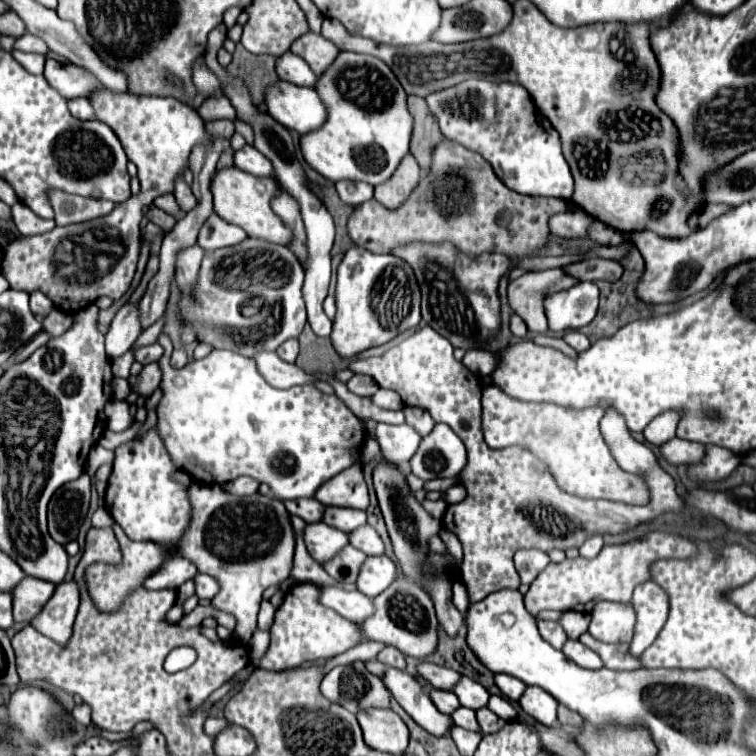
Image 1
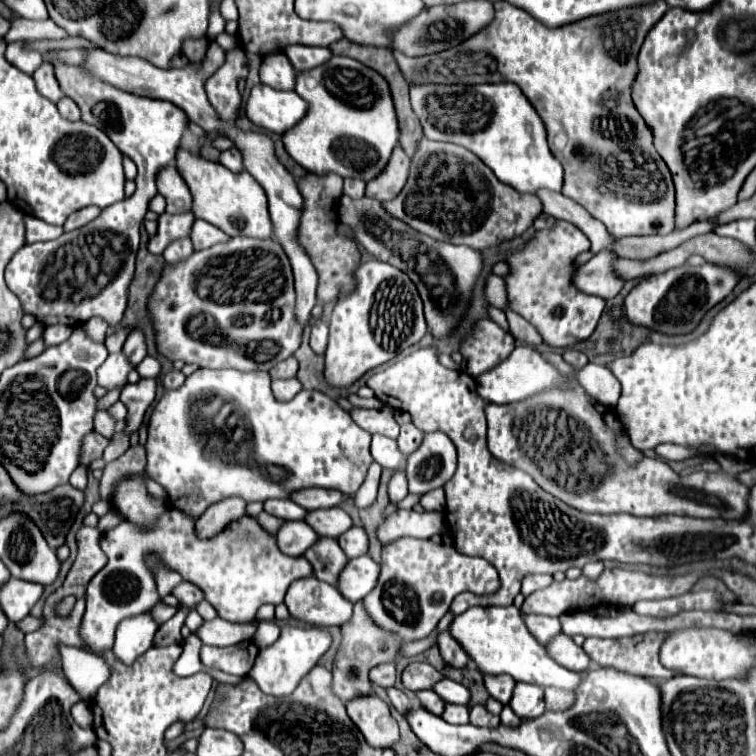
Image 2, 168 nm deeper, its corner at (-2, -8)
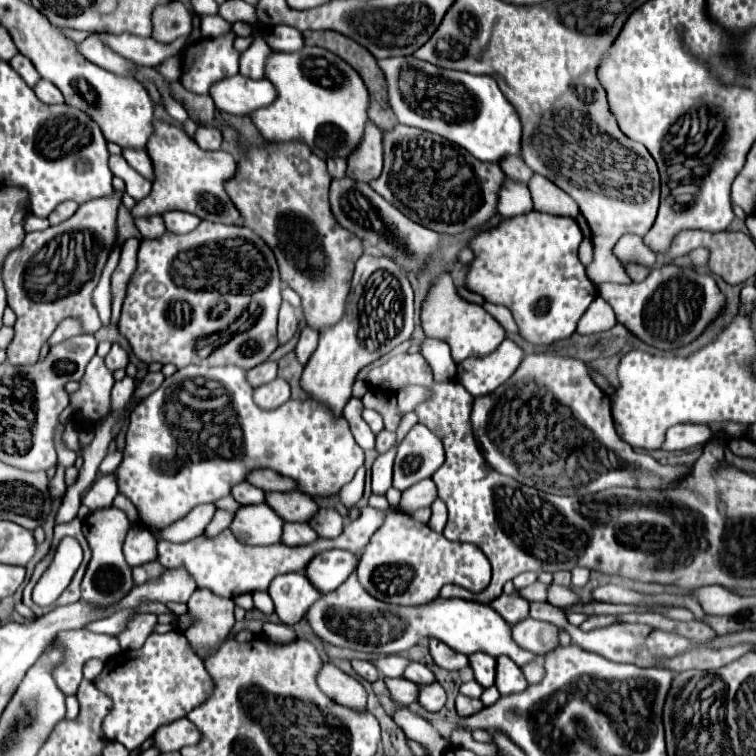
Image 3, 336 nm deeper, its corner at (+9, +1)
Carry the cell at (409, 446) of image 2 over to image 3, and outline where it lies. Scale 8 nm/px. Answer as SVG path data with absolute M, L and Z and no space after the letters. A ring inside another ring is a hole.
M382 430L378 436L376 436L376 452L378 454L384 454L388 448L392 448L396 442L396 434L394 432L388 432L388 430Z

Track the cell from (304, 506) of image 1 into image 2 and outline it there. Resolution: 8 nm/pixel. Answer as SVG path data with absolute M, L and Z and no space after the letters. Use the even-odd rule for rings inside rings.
M291 499L265 501L265 511L275 517L281 517L285 521L305 521L305 517L307 517L307 511L303 507L299 507L297 503L293 503Z

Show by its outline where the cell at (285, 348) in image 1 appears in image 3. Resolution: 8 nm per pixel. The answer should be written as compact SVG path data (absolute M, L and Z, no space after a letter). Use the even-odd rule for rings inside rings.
M262 362L260 366L252 368L246 372L246 380L250 382L250 386L258 388L262 384L268 384L276 378L276 372L278 372L278 364L276 362Z

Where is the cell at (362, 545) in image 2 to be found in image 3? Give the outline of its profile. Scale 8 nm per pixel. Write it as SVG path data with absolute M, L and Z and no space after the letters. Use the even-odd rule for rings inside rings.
M318 508L308 524L322 538L336 538L344 528L344 518L334 508Z

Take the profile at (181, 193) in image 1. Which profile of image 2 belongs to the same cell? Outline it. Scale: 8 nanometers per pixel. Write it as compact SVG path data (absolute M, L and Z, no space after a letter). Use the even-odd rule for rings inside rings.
M175 163L167 165L163 169L163 175L159 175L159 193L167 199L169 215L191 211L191 193L187 183L179 175L179 169Z

